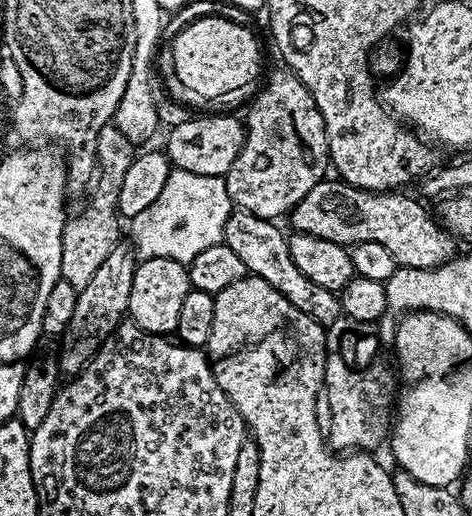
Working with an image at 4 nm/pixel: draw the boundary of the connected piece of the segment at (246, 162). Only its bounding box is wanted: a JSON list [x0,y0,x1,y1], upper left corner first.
[225,66,328,222]

